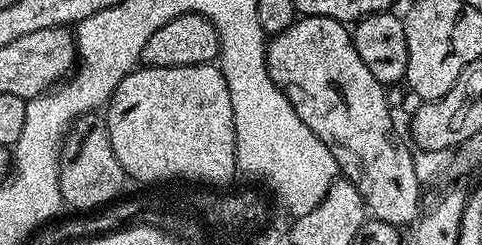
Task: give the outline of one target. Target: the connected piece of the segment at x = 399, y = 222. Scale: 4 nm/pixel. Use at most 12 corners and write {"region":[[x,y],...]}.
{"region":[[301,16],[270,79],[377,222],[411,226],[422,182],[385,86],[342,21]]}

